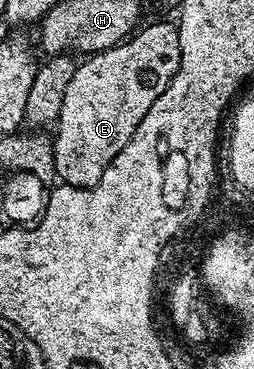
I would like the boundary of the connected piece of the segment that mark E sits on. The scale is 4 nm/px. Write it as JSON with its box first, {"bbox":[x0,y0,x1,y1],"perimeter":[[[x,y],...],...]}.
{"bbox":[53,26,180,187],"perimeter":[[[143,26],[125,43],[91,54],[78,63],[72,81],[68,81],[68,93],[64,93],[64,105],[58,114],[56,130],[58,136],[53,136],[54,169],[57,178],[68,187],[91,187],[104,177],[104,169],[128,145],[132,133],[136,133],[136,125],[144,121],[144,113],[164,93],[164,89],[172,81],[172,77],[180,69],[180,37],[177,26],[146,27]]]}

